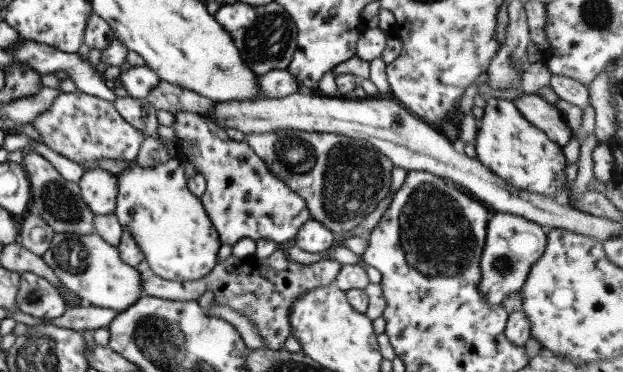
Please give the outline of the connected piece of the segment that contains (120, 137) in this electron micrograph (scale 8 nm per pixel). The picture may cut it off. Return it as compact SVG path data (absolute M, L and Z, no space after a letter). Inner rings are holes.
M61 92L53 99L53 105L37 115L32 123L45 146L82 166L86 162L102 159L133 162L141 149L141 142L145 139L143 133L117 111L113 102L87 92Z

